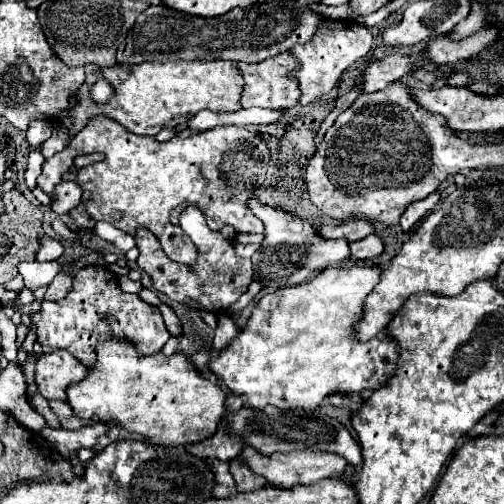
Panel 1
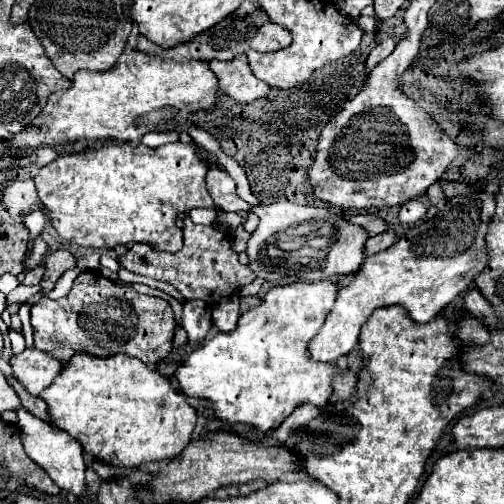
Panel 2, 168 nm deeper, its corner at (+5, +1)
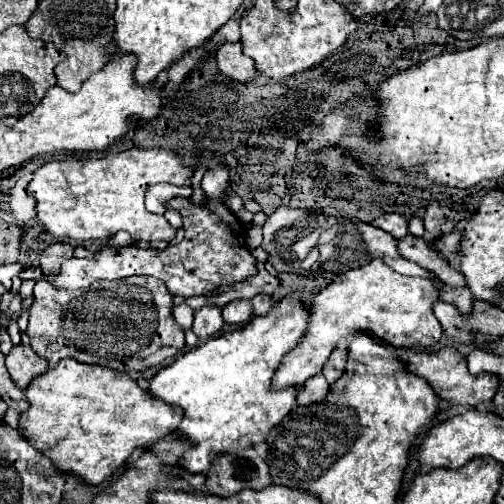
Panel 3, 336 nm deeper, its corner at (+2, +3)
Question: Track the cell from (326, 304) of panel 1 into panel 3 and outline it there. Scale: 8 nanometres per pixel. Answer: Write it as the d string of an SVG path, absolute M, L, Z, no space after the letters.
M291 294L271 308L267 316L255 316L247 326L229 330L221 336L209 338L207 342L199 344L195 350L185 352L179 356L171 366L161 368L151 380L147 392L151 398L159 398L167 404L179 406L183 410L183 420L177 426L177 434L185 438L191 448L179 458L179 466L185 468L191 474L207 472L211 462L221 456L221 452L233 452L233 450L243 450L251 448L257 442L263 442L267 432L281 422L291 408L295 406L295 396L297 388L285 388L285 390L273 390L271 388L271 378L281 362L281 358L295 346L299 344L305 328L309 322L309 310L299 302L297 294Z

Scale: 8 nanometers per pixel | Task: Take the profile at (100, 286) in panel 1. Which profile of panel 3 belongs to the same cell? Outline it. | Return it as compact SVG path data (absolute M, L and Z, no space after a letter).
M131 276L123 280L99 280L83 292L59 290L49 282L37 282L33 288L33 306L29 310L27 336L37 356L43 356L51 366L69 356L83 364L99 364L111 370L141 374L147 368L155 368L163 362L171 362L185 346L181 326L173 320L173 296L161 280L153 276Z

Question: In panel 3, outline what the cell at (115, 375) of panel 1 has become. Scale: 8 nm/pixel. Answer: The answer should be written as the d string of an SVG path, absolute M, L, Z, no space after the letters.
M71 358L59 360L55 368L49 368L45 374L33 378L25 390L25 398L29 402L29 410L19 414L19 434L43 452L43 456L47 456L61 474L75 476L85 484L105 482L117 468L121 468L121 464L127 462L133 450L145 448L153 440L171 436L183 418L181 408L151 398L129 374L103 366L81 364Z

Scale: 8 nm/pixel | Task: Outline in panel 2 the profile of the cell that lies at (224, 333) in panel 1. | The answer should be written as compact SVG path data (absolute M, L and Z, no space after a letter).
M232 294L232 298L224 298L220 304L214 306L214 310L212 310L212 324L220 332L228 332L228 330L236 328L236 322L240 318L238 302L240 302L240 298L236 294Z

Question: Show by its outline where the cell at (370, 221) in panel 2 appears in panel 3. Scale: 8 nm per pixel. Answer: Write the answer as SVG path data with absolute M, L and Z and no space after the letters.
M383 214L383 216L379 216L373 224L375 224L377 228L389 232L389 234L395 236L397 240L399 240L399 238L405 238L405 236L409 234L409 232L407 232L409 222L407 222L407 218L401 216L401 214Z

